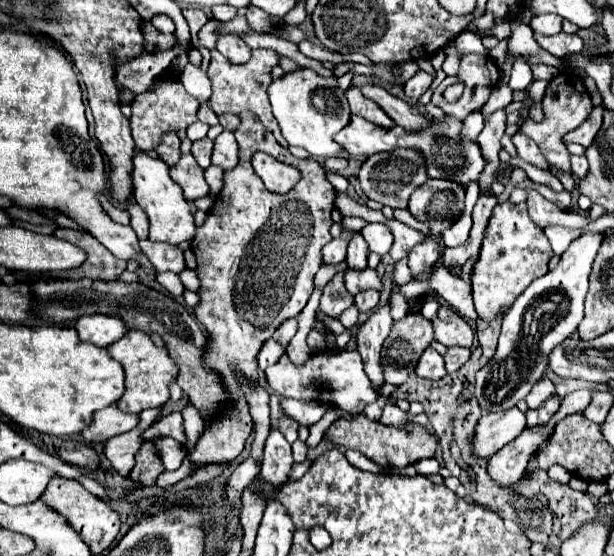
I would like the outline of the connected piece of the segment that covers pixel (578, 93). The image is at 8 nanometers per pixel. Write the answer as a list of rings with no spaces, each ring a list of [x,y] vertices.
[[[560,73],[558,77],[554,77],[544,93],[544,99],[542,99],[542,111],[544,111],[544,121],[542,123],[536,123],[532,121],[530,117],[526,117],[520,125],[520,131],[524,135],[528,135],[542,151],[542,155],[554,163],[556,167],[560,167],[562,171],[570,173],[570,153],[568,149],[564,147],[562,143],[562,137],[568,133],[568,131],[574,131],[576,127],[582,125],[582,121],[590,115],[592,111],[592,101],[590,101],[590,95],[584,87],[584,81],[580,77],[576,77],[574,73]]]

